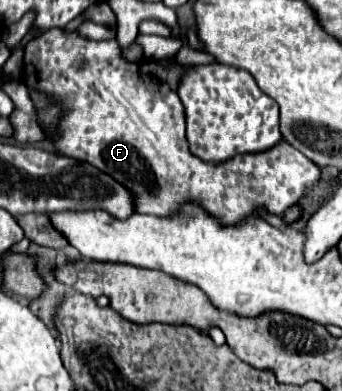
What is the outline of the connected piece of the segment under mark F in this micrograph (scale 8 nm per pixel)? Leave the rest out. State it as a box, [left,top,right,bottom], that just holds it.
[23,28,319,226]

